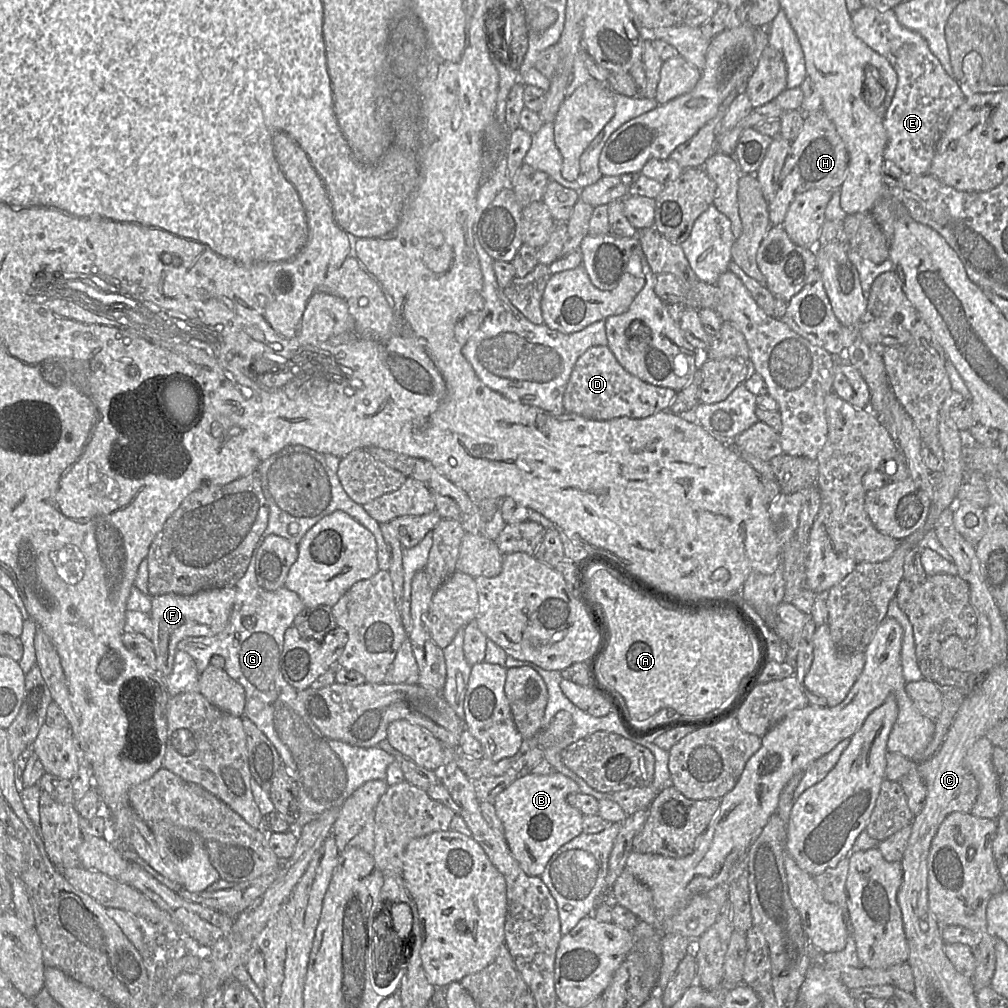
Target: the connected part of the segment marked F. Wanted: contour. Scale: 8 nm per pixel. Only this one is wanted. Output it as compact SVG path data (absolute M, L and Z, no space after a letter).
M234 587L208 589L192 595L164 594L152 598L152 644L157 660L157 672L165 679L174 666L178 643L187 637L214 636L226 626L235 602Z

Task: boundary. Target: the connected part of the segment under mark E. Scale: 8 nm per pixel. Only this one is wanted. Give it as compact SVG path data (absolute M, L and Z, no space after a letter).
M862 6L851 14L851 21L855 35L886 58L897 74L895 93L883 120L887 133L885 160L907 174L930 174L937 143L955 110L966 101L966 96L931 52L926 40L903 27L893 9Z

